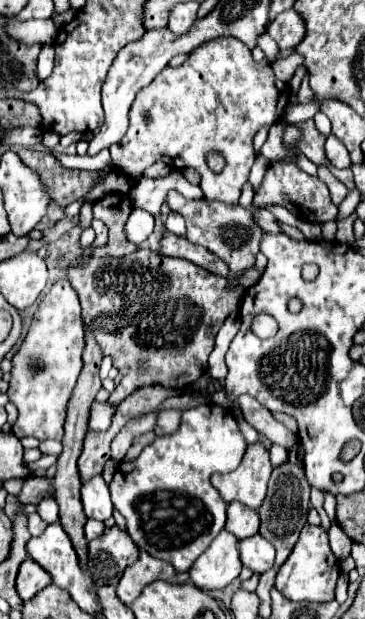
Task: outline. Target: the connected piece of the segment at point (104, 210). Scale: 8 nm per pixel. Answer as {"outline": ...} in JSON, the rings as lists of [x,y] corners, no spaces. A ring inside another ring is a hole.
{"outline":[[[110,193],[108,197],[102,197],[94,205],[94,217],[104,221],[108,227],[108,243],[102,249],[96,249],[96,257],[112,257],[118,255],[120,259],[136,251],[136,245],[128,243],[124,235],[124,223],[132,211],[132,201],[128,195]],[[114,249],[114,253],[112,253]]]}

